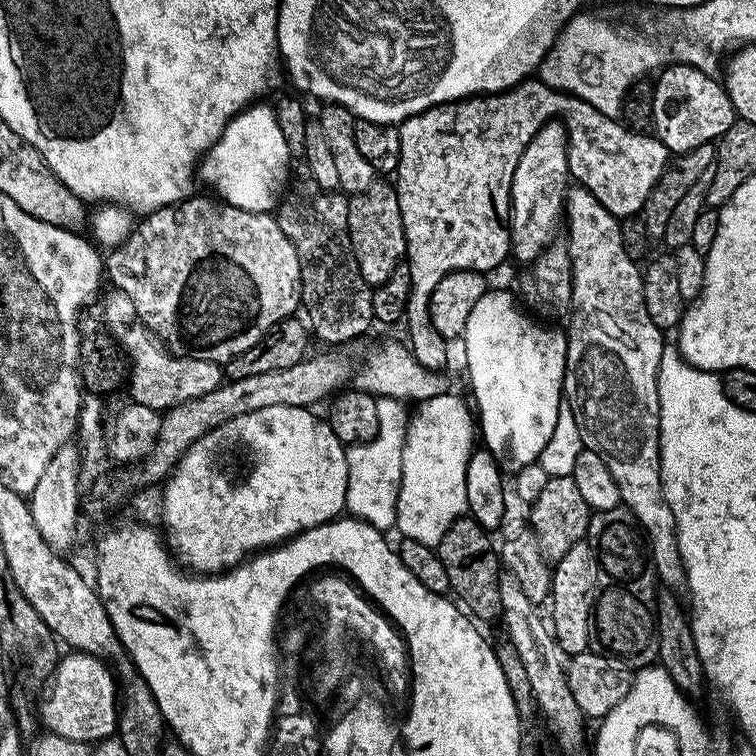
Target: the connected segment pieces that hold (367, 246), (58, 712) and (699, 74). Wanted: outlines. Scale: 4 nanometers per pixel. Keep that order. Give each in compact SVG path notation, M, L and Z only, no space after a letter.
M374 183L348 200L348 233L350 234L352 249L356 251L358 270L365 282L370 286L386 282L386 278L390 278L392 271L402 263L406 256L402 210L398 206L398 194L391 183Z
M75 650L61 655L56 662L56 669L51 680L48 681L39 701L38 720L44 724L49 733L71 740L85 742L103 742L116 731L116 717L118 715L118 681L109 665L85 652Z
M679 62L669 63L660 74L654 80L652 123L656 139L668 147L669 153L689 152L703 144L713 143L737 120L728 91L715 75Z

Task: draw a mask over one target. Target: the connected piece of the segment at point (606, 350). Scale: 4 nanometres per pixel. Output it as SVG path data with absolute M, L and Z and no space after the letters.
M587 186L569 187L566 197L566 224L567 220L568 237L566 237L566 243L568 245L568 253L570 254L570 262L572 263L572 311L570 313L572 325L566 328L568 353L566 354L566 370L564 371L564 390L562 396L576 419L576 425L580 431L581 445L584 448L594 450L594 454L598 454L598 458L602 458L602 462L606 462L606 467L609 468L614 482L618 482L618 494L620 495L621 505L628 508L634 514L634 518L638 518L640 528L648 540L648 550L652 554L652 567L656 569L659 583L668 590L684 590L688 587L688 579L686 578L684 563L682 562L680 543L676 537L676 519L674 518L674 510L670 510L670 506L664 497L662 478L660 477L658 366L662 362L662 354L666 347L666 341L664 341L665 333L658 326L654 326L654 322L650 322L650 314L646 314L642 268L637 261L630 258L630 254L626 254L626 246L622 246L621 221L617 217L612 216L610 210L606 210L606 206L602 206L602 202L598 202L598 198L594 198L594 194Z

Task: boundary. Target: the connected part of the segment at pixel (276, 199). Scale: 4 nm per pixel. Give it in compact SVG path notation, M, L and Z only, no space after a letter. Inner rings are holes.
M257 102L244 109L243 112L233 118L222 130L222 134L210 146L208 151L198 161L198 176L205 180L211 191L219 199L225 200L230 206L238 206L242 210L251 212L272 212L279 205L281 193L287 189L290 183L290 171L288 172L288 147L286 138L282 138L282 130L276 121L275 107L264 105L264 102Z

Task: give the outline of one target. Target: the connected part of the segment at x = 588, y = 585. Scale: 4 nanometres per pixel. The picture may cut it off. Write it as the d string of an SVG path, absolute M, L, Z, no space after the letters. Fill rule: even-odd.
M586 542L570 546L570 551L552 568L550 627L552 635L556 637L556 644L565 657L571 658L587 652L593 643L594 597L598 591L596 579L599 573L596 550Z

